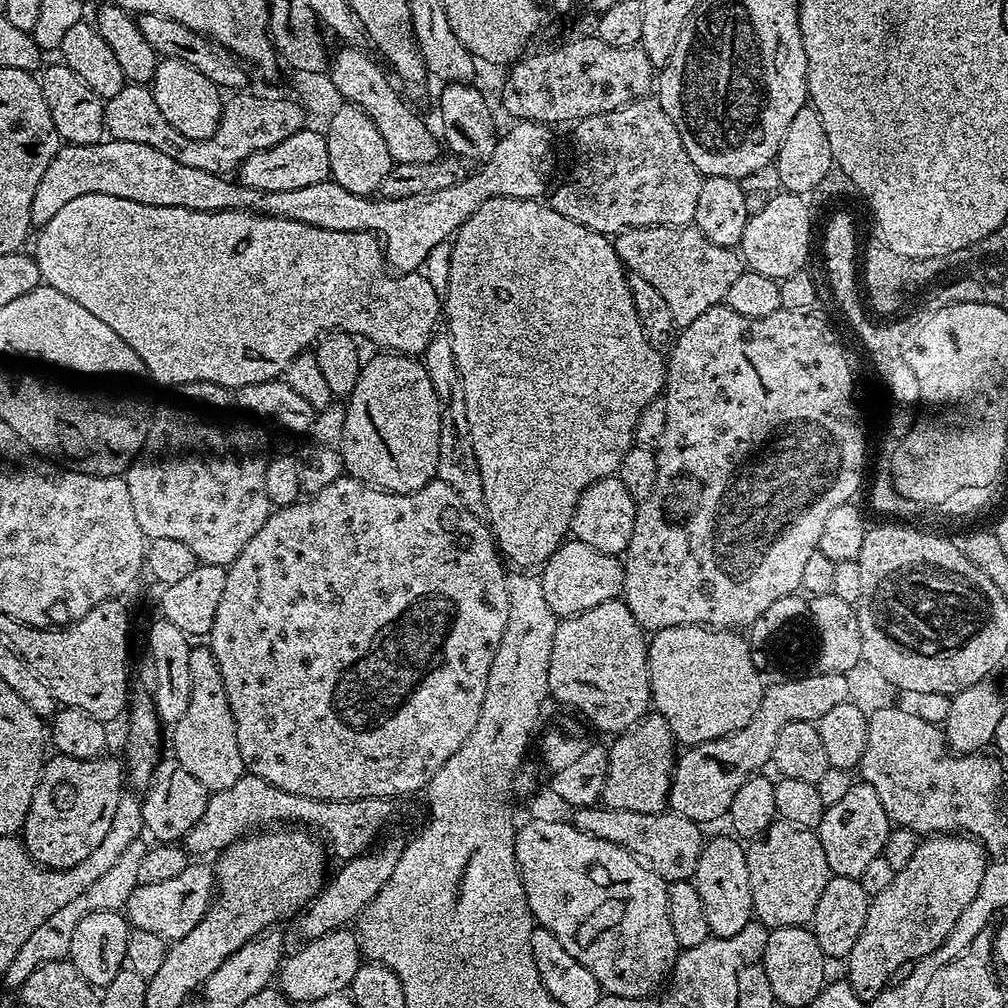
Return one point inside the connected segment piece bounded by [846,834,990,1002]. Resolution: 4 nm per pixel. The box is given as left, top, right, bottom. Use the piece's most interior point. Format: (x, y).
(912, 918)

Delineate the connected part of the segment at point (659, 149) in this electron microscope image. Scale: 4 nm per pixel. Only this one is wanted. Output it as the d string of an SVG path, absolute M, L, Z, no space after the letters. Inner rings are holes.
M659 99L635 100L633 104L628 104L625 108L610 110L606 114L594 114L585 120L577 120L572 130L572 169L569 170L568 177L557 188L555 185L550 192L550 197L552 196L550 207L558 214L562 214L562 218L570 218L570 222L578 222L609 238L625 232L627 228L682 228L693 223L702 177L694 166L694 162L690 162L690 154L686 154L686 146L682 146L682 138L678 138L678 130L674 126L674 122L670 122L666 110L662 110Z

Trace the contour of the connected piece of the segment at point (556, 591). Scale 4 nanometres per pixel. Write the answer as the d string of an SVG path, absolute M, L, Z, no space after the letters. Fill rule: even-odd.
M568 538L539 569L538 579L546 606L556 617L567 618L617 599L624 591L624 565L620 556L602 554L586 542Z

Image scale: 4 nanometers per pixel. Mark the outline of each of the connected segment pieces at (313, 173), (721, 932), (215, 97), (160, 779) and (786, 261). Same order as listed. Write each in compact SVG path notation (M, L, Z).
M308 126L270 150L255 152L246 162L240 164L238 169L239 183L263 192L302 190L304 186L314 186L316 182L329 179L329 176L330 154L327 135L323 131L311 132L311 127Z
M731 835L716 836L705 843L702 854L696 867L694 883L698 890L698 898L702 898L702 906L706 910L708 931L715 938L734 938L745 928L753 923L752 895L750 894L750 870L748 869L748 854L743 843L737 842Z
M161 59L151 82L152 97L162 114L162 118L178 134L190 140L206 140L218 130L222 111L221 89L214 82L202 78L198 70L190 70L177 60Z
M174 758L163 759L156 768L155 777L147 789L146 797L140 805L140 819L143 827L153 836L153 841L161 844L176 844L183 841L188 836L202 814L206 814L208 797L210 795L207 788L194 778L194 774L189 774L187 770L182 770L182 766Z
M781 191L765 199L761 203L764 205L749 215L738 248L742 253L743 263L751 271L766 274L766 278L779 282L805 267L808 251L812 248L812 216L804 203L805 197Z

